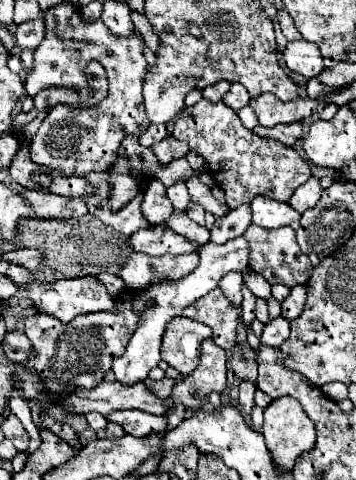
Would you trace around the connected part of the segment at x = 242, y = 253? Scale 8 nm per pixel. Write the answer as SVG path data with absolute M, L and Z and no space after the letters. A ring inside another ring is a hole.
M241 236L241 238L235 238L235 240L229 240L221 246L209 242L201 248L201 262L199 266L187 274L185 278L181 280L175 280L175 282L161 282L157 286L151 286L149 290L141 292L139 300L133 302L133 308L135 312L139 312L139 326L135 330L135 334L131 336L129 344L127 344L127 350L117 356L117 360L113 360L113 374L115 374L115 380L125 384L125 386L133 386L137 382L143 382L151 368L157 366L157 362L161 360L161 338L163 338L163 332L165 332L165 326L175 318L175 316L181 316L181 310L187 306L187 304L193 304L195 300L199 300L201 296L205 296L207 292L211 292L219 280L231 272L231 270L243 270L247 268L247 262L249 262L249 244L247 240ZM153 300L153 306L151 308L145 308L145 302Z

